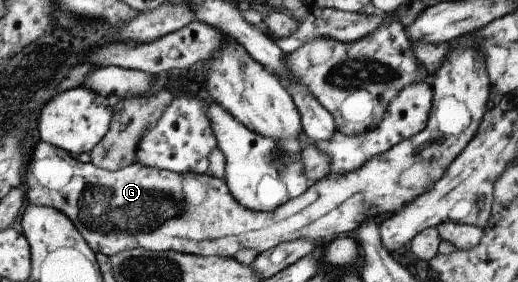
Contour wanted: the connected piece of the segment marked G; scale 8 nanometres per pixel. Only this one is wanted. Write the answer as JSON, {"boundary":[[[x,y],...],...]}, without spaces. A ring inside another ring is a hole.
{"boundary":[[[461,36],[462,39],[453,46],[453,49],[449,51],[449,54],[440,64],[440,67],[432,74],[428,81],[432,90],[432,101],[429,116],[422,131],[416,133],[411,138],[401,139],[397,144],[394,144],[389,150],[383,151],[381,154],[375,155],[370,159],[367,159],[364,163],[361,163],[356,169],[352,171],[344,172],[343,174],[328,174],[319,180],[316,180],[310,186],[306,188],[304,193],[301,193],[298,197],[291,200],[286,200],[278,207],[275,207],[269,212],[250,211],[245,207],[242,207],[236,200],[230,195],[227,185],[223,179],[210,176],[207,172],[197,174],[194,172],[176,173],[168,170],[159,170],[153,167],[146,167],[138,162],[127,165],[126,167],[117,170],[107,170],[96,167],[92,162],[82,163],[79,160],[70,156],[67,151],[54,147],[45,141],[35,138],[29,145],[27,151],[26,163],[24,170],[22,171],[22,180],[25,182],[23,187],[23,195],[26,197],[30,204],[36,204],[37,206],[53,207],[58,211],[61,211],[76,228],[76,231],[84,238],[84,241],[91,247],[91,250],[95,254],[104,254],[107,258],[114,255],[116,252],[122,250],[129,250],[132,248],[144,248],[153,252],[163,252],[172,250],[180,252],[181,254],[194,254],[197,256],[218,256],[233,258],[237,251],[247,249],[254,250],[256,254],[263,251],[272,249],[275,245],[282,242],[289,242],[295,239],[305,239],[309,242],[312,241],[328,241],[328,239],[334,239],[336,235],[340,233],[346,233],[347,231],[356,230],[357,227],[362,224],[367,218],[371,216],[389,215],[395,214],[399,209],[402,209],[407,203],[410,203],[416,196],[422,195],[425,191],[428,191],[434,183],[439,180],[439,177],[444,173],[447,167],[455,161],[456,156],[466,147],[467,143],[474,137],[476,130],[479,127],[480,120],[483,118],[486,101],[488,99],[488,81],[486,75],[484,75],[484,65],[482,65],[482,59],[476,55],[477,51],[474,51],[474,43],[470,41],[470,37]]]}

